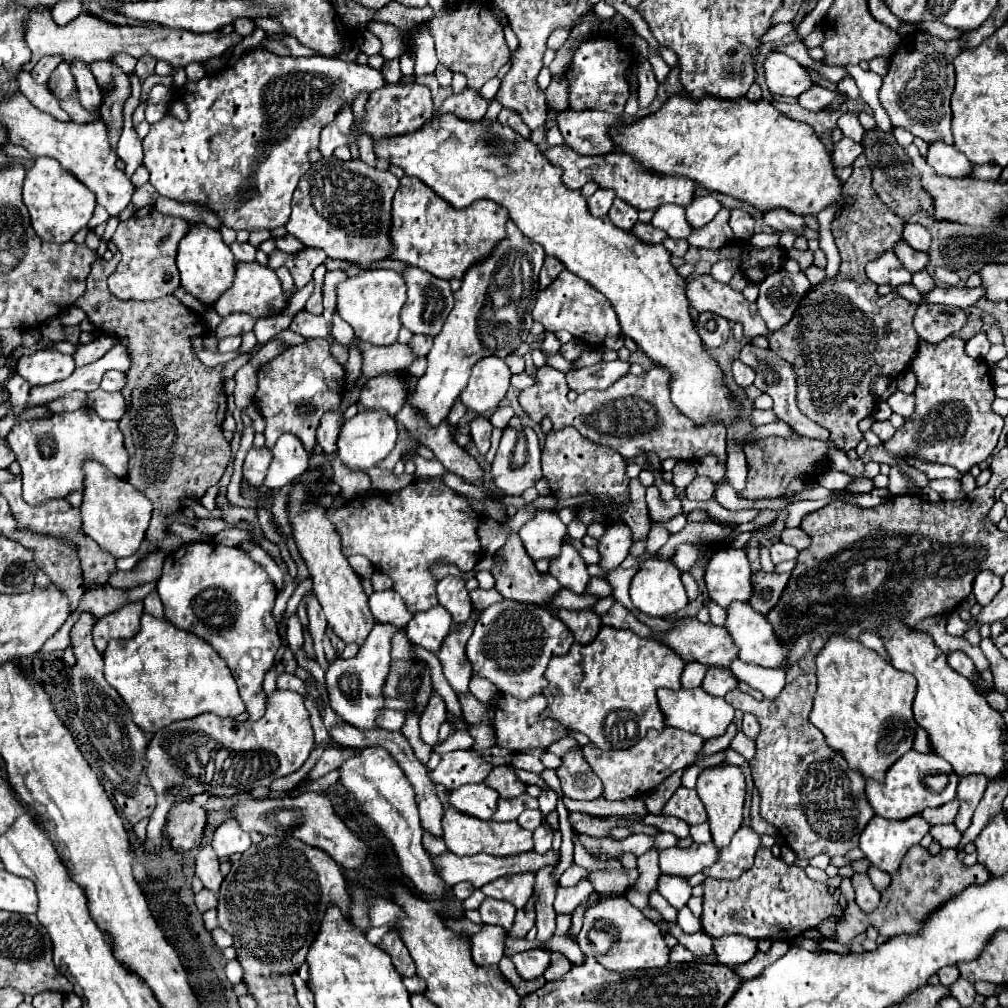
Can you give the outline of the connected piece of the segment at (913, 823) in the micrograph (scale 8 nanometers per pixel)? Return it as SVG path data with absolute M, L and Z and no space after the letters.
M875 816L867 824L867 830L863 830L859 848L873 866L887 874L893 874L899 870L901 860L909 852L909 848L917 846L921 838L929 834L929 828L931 826L927 826L921 816L909 818L907 822L895 822Z

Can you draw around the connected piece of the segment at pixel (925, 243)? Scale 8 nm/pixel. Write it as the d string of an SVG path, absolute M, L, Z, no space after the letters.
M907 224L905 230L903 230L903 240L905 240L913 250L929 252L929 246L931 246L931 232L929 232L925 226Z

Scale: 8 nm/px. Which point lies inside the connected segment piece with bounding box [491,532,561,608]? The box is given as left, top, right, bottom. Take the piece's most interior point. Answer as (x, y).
(517, 579)

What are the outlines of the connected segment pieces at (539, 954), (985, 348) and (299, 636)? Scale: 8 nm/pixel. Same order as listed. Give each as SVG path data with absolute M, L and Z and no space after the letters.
M535 948L535 950L515 954L513 964L515 964L515 968L523 980L535 980L535 978L543 976L543 972L549 968L551 950Z
M979 332L979 334L975 334L967 344L965 344L965 352L967 352L967 356L971 356L971 358L985 358L985 354L989 352L989 340L987 340L987 336L983 334L983 332Z
M295 614L289 616L289 620L287 620L287 640L289 640L289 648L293 652L297 652L299 646L303 646L303 626Z

